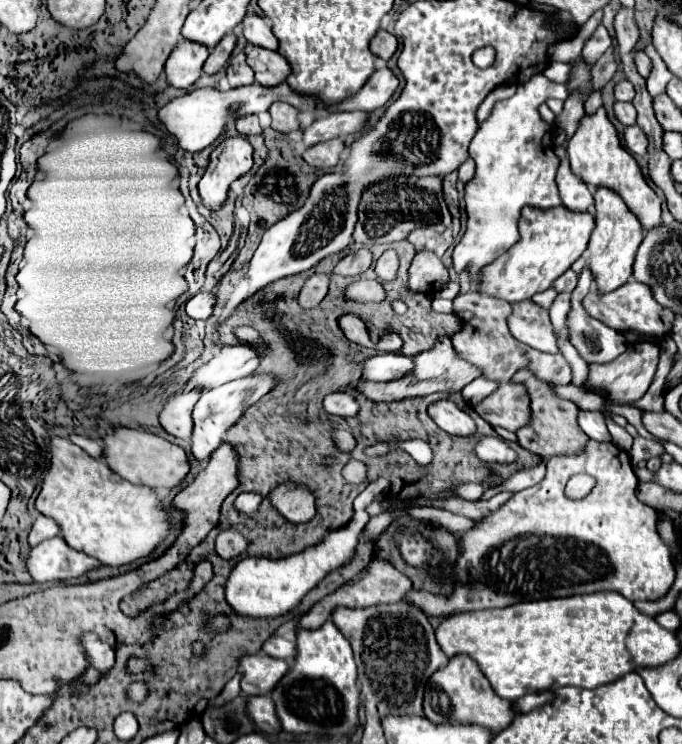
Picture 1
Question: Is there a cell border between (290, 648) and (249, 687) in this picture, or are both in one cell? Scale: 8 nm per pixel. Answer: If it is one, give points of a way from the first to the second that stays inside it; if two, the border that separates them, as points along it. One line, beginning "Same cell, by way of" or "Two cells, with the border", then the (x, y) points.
Two cells, with the border (261, 652), (277, 657), (278, 659), (285, 659), (287, 662), (290, 663)

